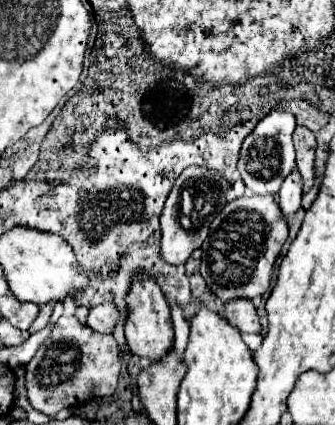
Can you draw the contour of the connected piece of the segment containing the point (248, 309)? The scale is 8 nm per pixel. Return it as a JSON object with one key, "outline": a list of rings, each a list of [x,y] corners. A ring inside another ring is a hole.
{"outline":[[[234,298],[224,304],[226,320],[236,326],[240,332],[254,332],[260,334],[260,320],[256,308],[246,298]]]}

